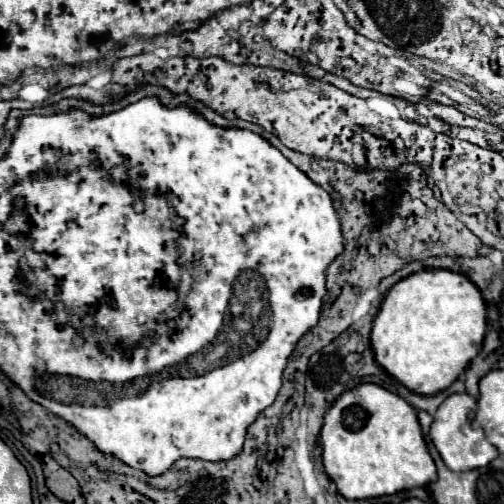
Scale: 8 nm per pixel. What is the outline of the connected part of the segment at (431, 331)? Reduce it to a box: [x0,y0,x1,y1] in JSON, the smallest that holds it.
[371,269,487,395]

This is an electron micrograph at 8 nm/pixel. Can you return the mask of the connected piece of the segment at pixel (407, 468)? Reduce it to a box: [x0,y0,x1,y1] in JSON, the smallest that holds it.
[321,383,437,501]

